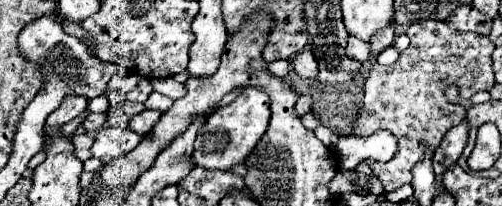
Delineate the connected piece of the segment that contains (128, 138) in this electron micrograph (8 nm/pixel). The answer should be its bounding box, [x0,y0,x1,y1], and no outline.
[92,127,144,163]

